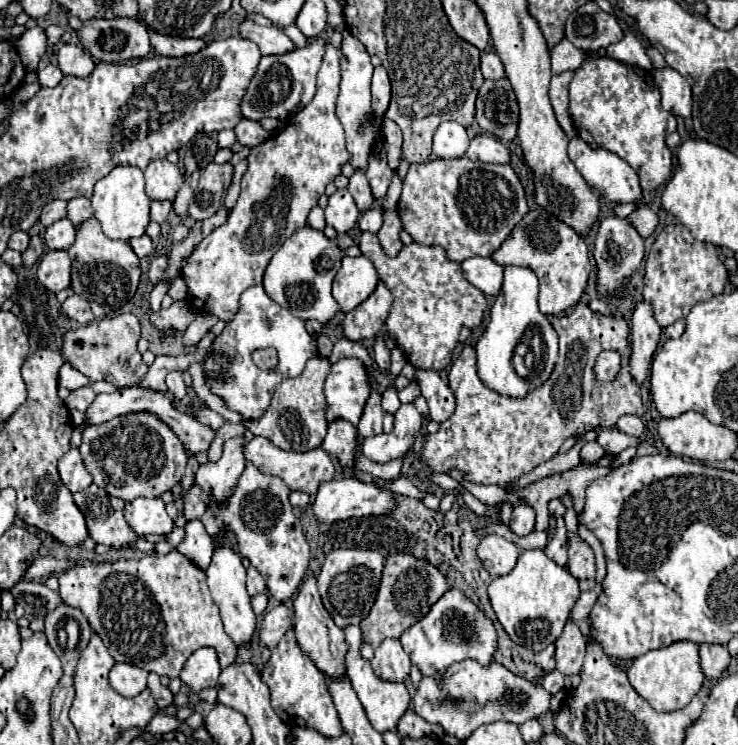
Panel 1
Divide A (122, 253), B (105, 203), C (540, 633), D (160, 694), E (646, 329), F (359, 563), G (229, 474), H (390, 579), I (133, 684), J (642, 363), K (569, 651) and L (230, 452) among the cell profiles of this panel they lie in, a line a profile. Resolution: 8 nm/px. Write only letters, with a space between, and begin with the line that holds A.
A
B
C
D
E J
F
G L
H
I
K

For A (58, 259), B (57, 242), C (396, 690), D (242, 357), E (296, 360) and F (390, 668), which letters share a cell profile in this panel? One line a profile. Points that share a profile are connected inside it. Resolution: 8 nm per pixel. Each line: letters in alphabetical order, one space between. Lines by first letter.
A
B
C
D E
F

